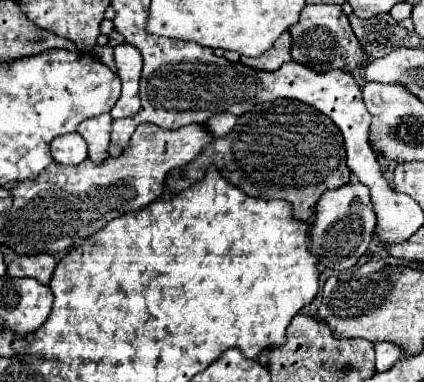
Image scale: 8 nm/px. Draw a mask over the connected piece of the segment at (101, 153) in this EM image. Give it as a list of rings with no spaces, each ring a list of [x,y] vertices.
[[[99,115],[93,119],[87,119],[79,125],[77,133],[87,141],[87,153],[93,163],[101,163],[109,153],[109,135],[111,135],[111,115]]]

